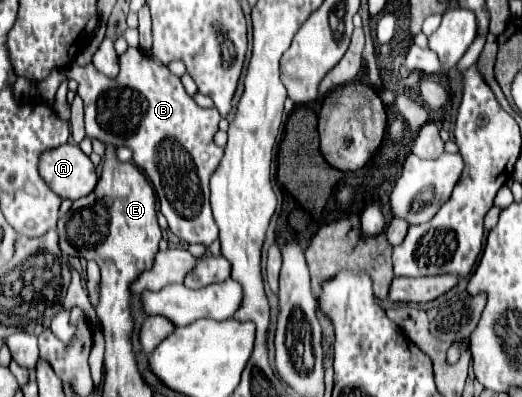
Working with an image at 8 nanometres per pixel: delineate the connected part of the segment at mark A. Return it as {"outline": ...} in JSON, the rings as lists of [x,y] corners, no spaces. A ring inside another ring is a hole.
{"outline":[[[62,144],[42,152],[38,172],[52,192],[68,200],[90,194],[98,182],[92,160],[76,144]]]}

